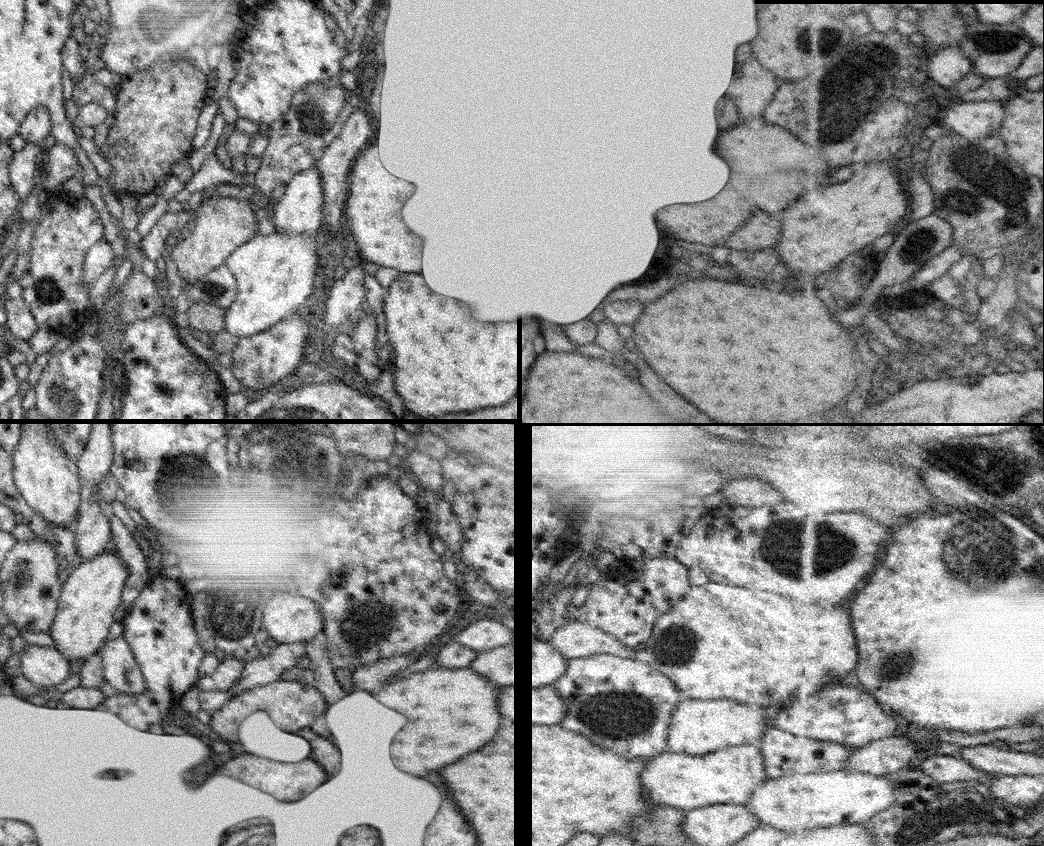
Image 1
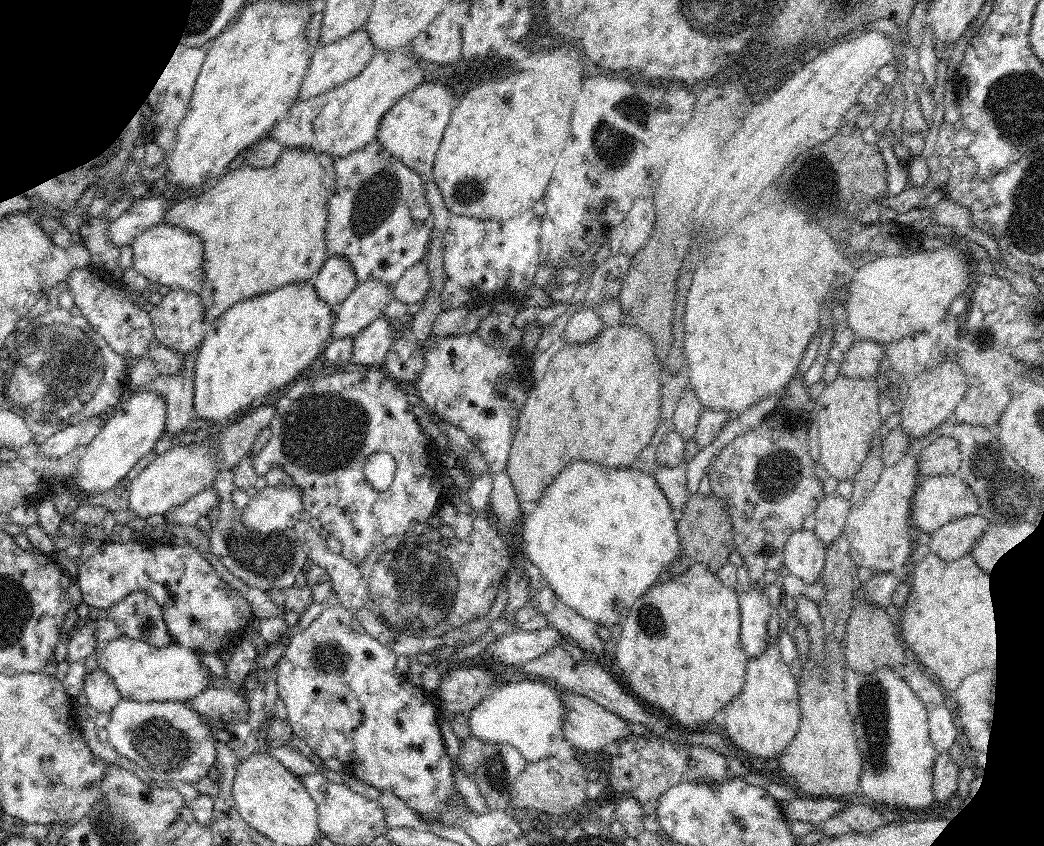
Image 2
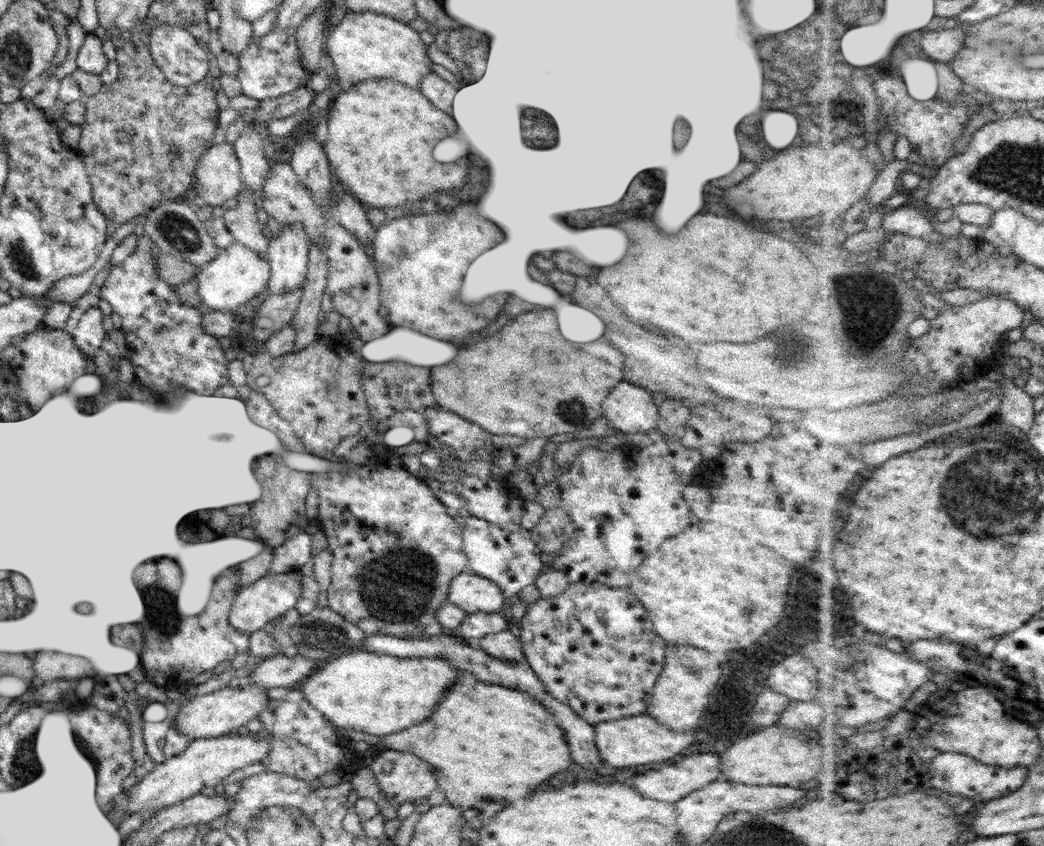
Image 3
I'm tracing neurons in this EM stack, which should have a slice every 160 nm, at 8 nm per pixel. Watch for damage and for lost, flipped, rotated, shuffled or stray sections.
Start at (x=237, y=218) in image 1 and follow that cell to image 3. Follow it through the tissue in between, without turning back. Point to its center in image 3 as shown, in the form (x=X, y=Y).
(x=216, y=174)

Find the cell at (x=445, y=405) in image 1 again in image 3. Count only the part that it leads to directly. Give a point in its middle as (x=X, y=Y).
(x=443, y=275)

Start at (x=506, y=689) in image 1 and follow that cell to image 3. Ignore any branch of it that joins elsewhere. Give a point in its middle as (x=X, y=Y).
(x=500, y=645)

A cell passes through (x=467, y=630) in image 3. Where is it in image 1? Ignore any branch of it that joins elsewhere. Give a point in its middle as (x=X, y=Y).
(x=536, y=664)

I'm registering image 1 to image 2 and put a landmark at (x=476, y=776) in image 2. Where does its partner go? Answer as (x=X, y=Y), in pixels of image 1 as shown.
(x=175, y=295)

